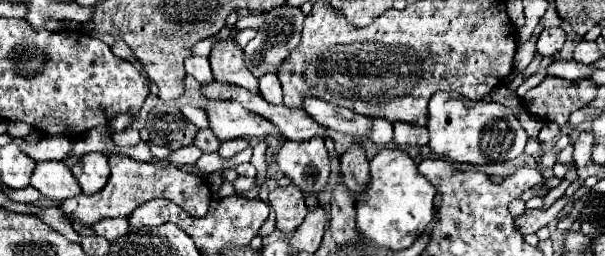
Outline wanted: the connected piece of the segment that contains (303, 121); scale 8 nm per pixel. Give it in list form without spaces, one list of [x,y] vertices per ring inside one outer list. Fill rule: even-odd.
[[[212,81],[202,85],[202,93],[208,99],[230,99],[238,101],[242,107],[250,109],[252,113],[268,119],[278,127],[280,133],[284,133],[286,139],[292,141],[306,141],[310,137],[328,137],[324,127],[312,123],[310,117],[302,109],[290,109],[286,105],[272,105],[264,101],[258,93],[250,93],[248,89],[240,85],[228,85],[220,81]]]

